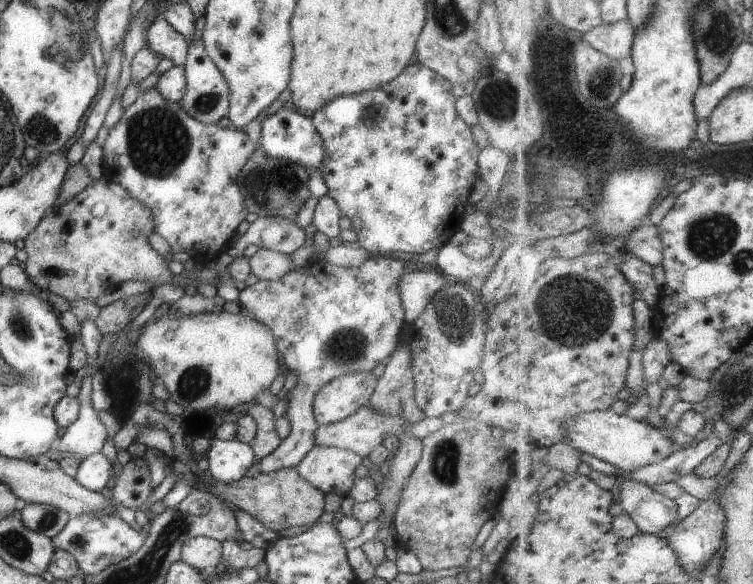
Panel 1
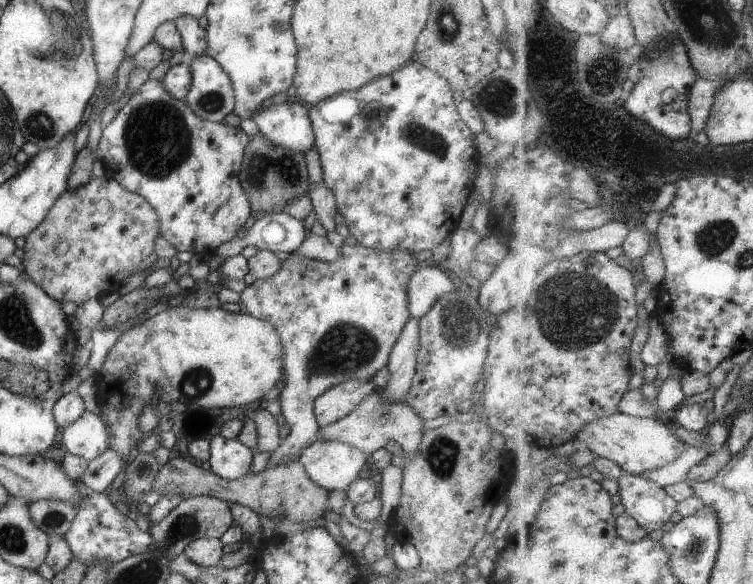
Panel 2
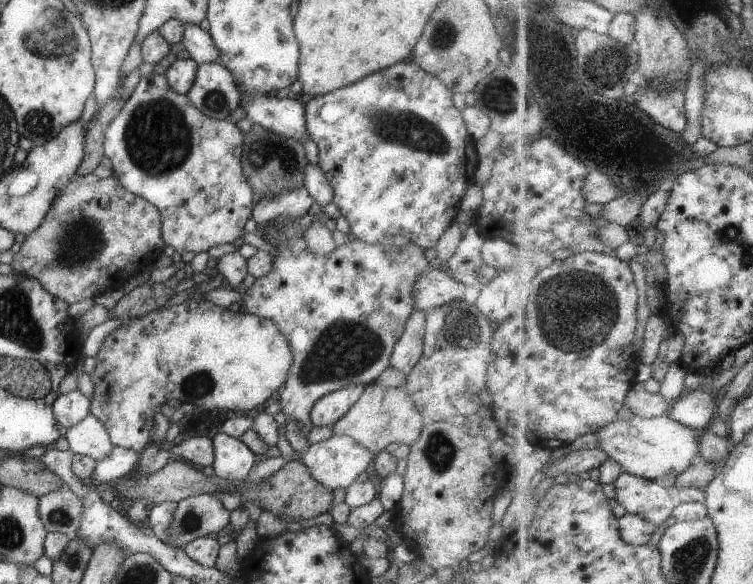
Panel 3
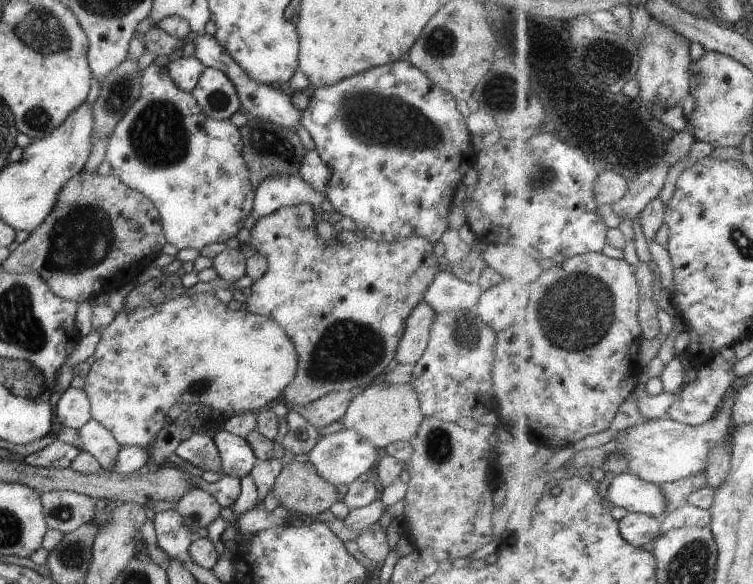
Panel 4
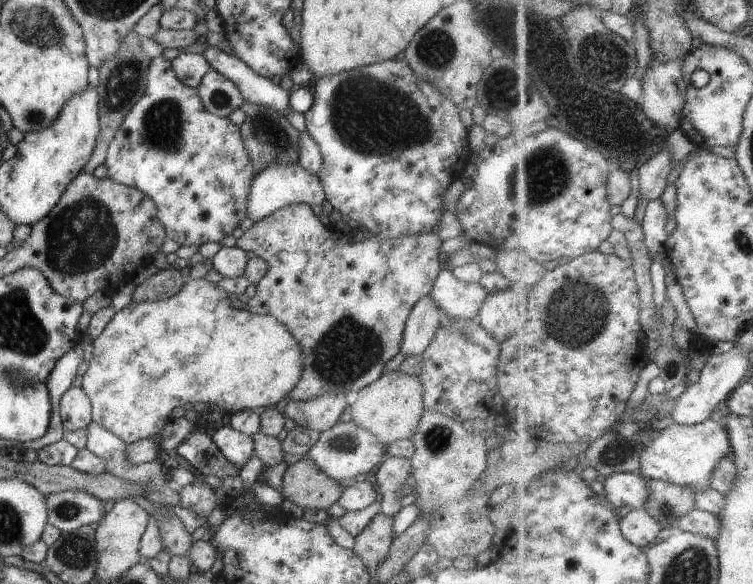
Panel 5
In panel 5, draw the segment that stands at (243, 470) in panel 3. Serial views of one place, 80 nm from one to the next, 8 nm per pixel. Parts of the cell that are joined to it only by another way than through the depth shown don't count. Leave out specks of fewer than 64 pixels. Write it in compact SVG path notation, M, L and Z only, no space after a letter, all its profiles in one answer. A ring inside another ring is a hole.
M228 424L216 429L211 440L217 445L223 456L236 467L240 468L253 455L252 438L238 430L233 430Z

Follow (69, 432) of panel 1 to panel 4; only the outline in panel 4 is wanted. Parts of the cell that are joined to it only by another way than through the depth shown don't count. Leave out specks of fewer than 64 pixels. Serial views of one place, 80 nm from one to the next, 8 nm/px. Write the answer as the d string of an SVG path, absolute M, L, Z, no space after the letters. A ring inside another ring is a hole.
M90 418L77 429L77 436L79 442L75 448L87 451L93 458L97 459L101 470L109 471L120 449L113 435L104 426Z

